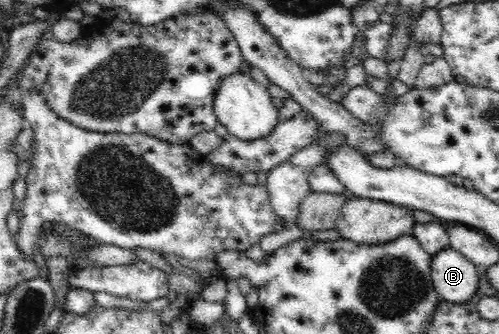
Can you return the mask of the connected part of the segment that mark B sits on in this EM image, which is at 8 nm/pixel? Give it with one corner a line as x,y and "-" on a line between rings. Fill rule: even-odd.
444,248
431,257
429,272
434,291
448,304
465,304
479,286
477,267
452,248

